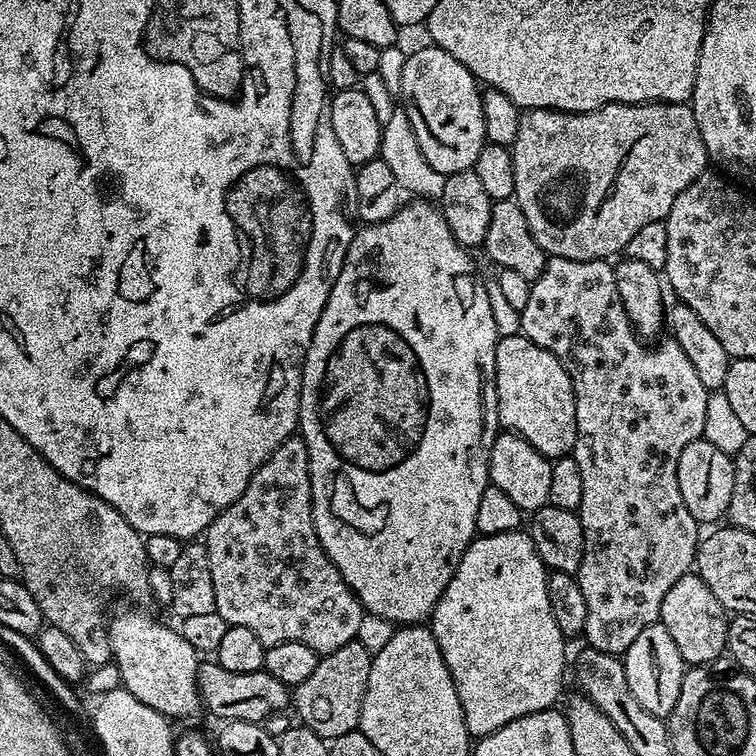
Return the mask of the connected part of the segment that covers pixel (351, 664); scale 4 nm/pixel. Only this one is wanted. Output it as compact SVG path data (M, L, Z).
M357 639L346 642L346 646L338 646L338 650L330 654L320 656L310 678L295 685L290 696L291 707L296 707L296 712L300 715L299 723L329 742L334 738L342 738L342 734L357 731L366 682L370 682L372 657L373 653L368 652Z

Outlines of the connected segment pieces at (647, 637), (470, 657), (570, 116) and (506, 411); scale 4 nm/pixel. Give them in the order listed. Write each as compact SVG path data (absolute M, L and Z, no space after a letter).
M662 623L651 624L630 642L630 646L622 657L626 670L626 682L630 682L630 694L638 698L642 710L650 710L650 714L666 718L674 710L674 702L678 702L678 694L682 690L682 678L686 665L682 654L678 654L678 646L674 646L674 638L670 638L670 630Z
M527 531L477 535L466 554L462 554L450 586L442 590L442 598L434 606L430 627L454 678L469 737L488 736L526 714L541 712L557 703L564 688L566 637L558 630L558 622L554 622L554 610L550 610L548 573Z
M645 102L643 104L607 104L604 108L599 108L593 112L555 112L553 108L530 108L521 115L518 122L518 138L514 138L514 142L510 146L512 153L512 161L514 162L514 197L517 206L525 215L526 222L529 223L530 233L534 236L535 242L541 247L543 252L548 256L561 256L567 260L608 260L612 255L623 253L626 242L630 242L630 238L634 238L634 234L638 234L638 230L642 230L642 226L650 226L650 222L665 221L670 214L670 206L674 206L674 202L678 199L678 194L682 194L682 190L686 190L686 186L690 186L690 182L694 182L699 176L705 175L706 169L709 167L708 151L702 142L702 134L698 130L698 122L694 118L691 107L688 104L666 104L663 102Z
M522 334L496 341L496 397L501 429L526 438L543 456L569 455L576 445L574 390L562 362Z

